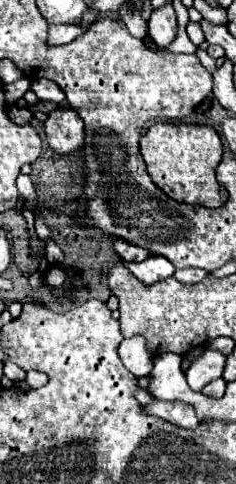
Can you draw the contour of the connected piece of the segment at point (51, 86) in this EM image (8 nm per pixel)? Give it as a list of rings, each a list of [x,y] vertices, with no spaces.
[[[37,78],[37,80],[33,80],[31,90],[37,94],[39,100],[51,100],[51,102],[63,102],[63,100],[65,100],[63,90],[61,90],[55,82],[51,82],[51,80],[47,80],[47,78]]]

